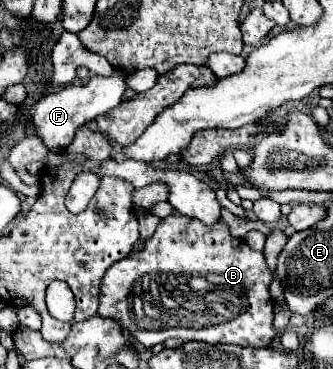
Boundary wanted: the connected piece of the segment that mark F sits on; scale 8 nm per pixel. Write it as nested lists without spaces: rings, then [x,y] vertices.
[[[118,69],[106,77],[94,75],[94,77],[90,77],[90,81],[86,85],[70,85],[56,93],[44,95],[34,105],[28,105],[28,107],[24,105],[24,117],[26,117],[26,121],[34,123],[38,137],[44,141],[48,151],[58,153],[58,151],[62,151],[62,147],[66,147],[66,143],[70,143],[70,139],[74,137],[74,131],[78,127],[82,127],[88,121],[94,121],[96,115],[114,109],[122,101],[124,91],[128,89],[126,81],[128,81],[128,73],[118,71]]]

